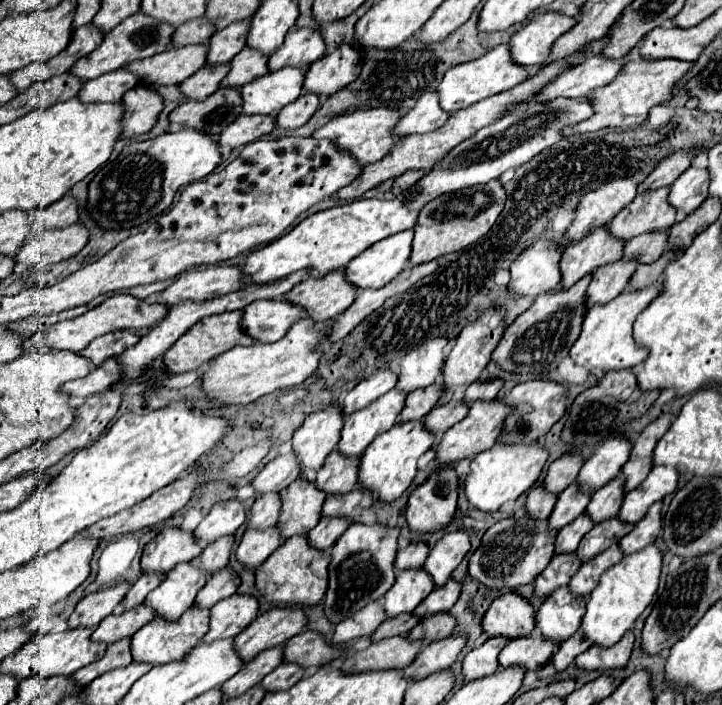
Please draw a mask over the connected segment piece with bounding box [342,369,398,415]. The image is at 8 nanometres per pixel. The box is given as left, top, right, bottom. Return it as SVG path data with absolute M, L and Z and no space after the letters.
M376 369L368 379L360 381L342 401L344 413L350 415L362 407L366 407L368 403L372 403L374 399L378 399L380 395L384 395L386 391L390 391L394 387L394 381L398 381L398 375L392 369Z

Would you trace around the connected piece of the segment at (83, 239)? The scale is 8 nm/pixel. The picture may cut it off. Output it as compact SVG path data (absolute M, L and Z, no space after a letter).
M82 223L68 225L66 229L40 231L26 239L26 243L16 255L16 261L28 265L60 263L80 253L88 243L88 237L90 233Z

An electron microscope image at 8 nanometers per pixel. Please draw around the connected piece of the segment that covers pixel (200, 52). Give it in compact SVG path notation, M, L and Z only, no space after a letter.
M204 43L184 45L184 47L168 49L150 59L132 61L126 69L136 73L140 81L148 87L178 85L206 65L206 53L208 53L208 45Z

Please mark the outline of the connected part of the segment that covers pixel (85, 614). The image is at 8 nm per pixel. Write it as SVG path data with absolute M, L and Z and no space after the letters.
M126 581L112 585L110 589L100 589L90 595L86 595L74 609L74 613L68 619L68 627L98 627L98 623L116 611L116 607L122 603L122 597L128 593L130 585Z

